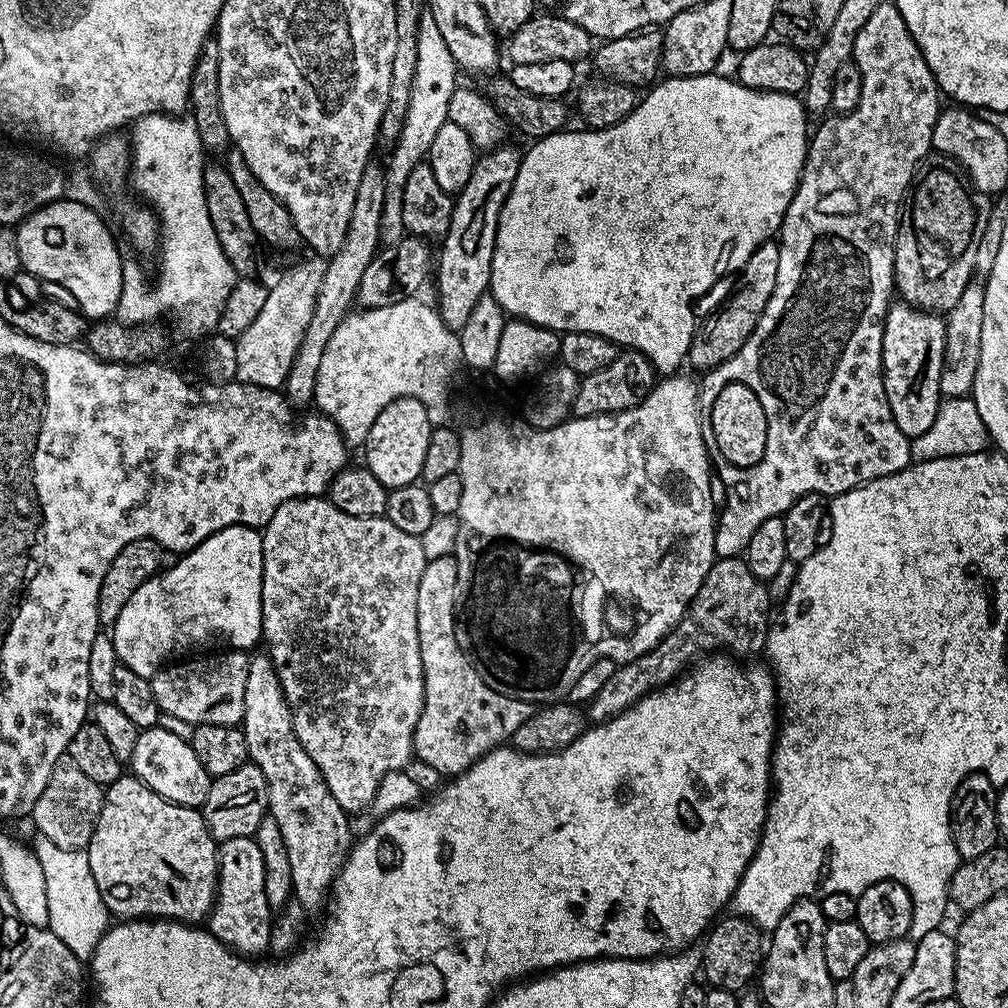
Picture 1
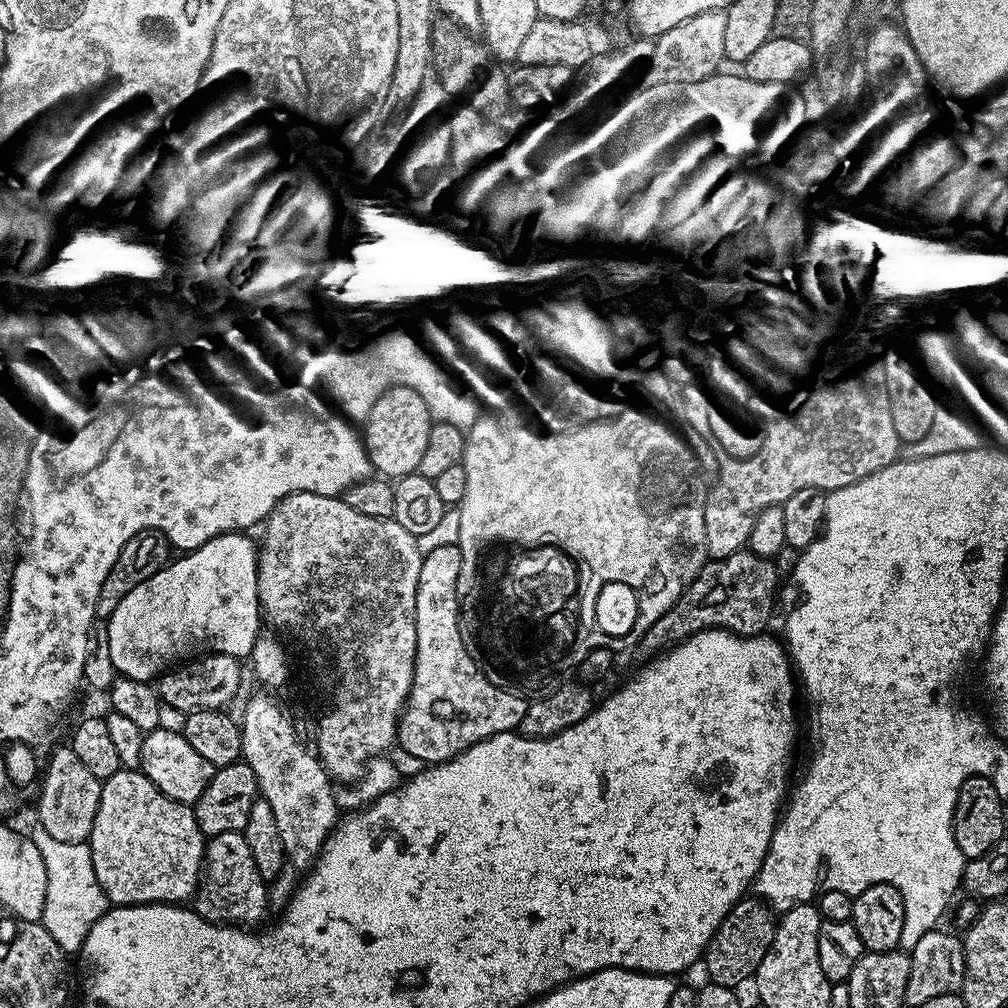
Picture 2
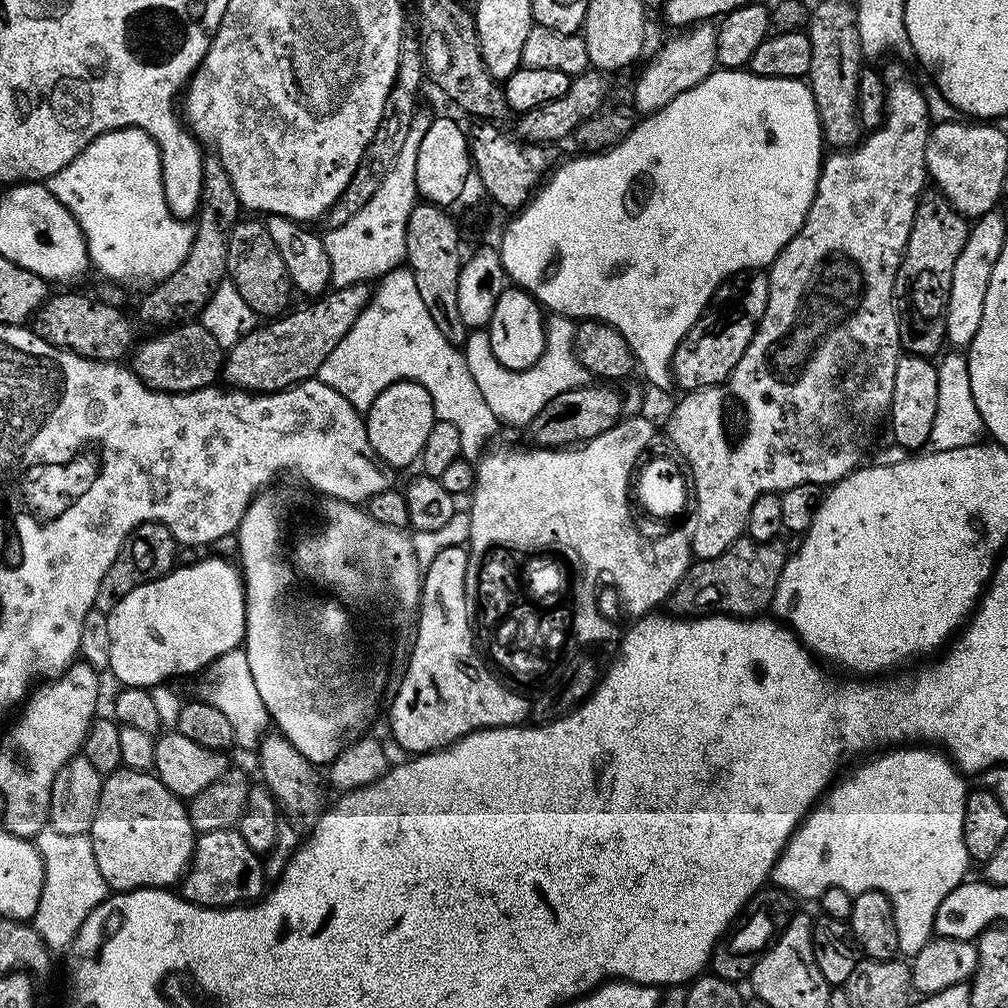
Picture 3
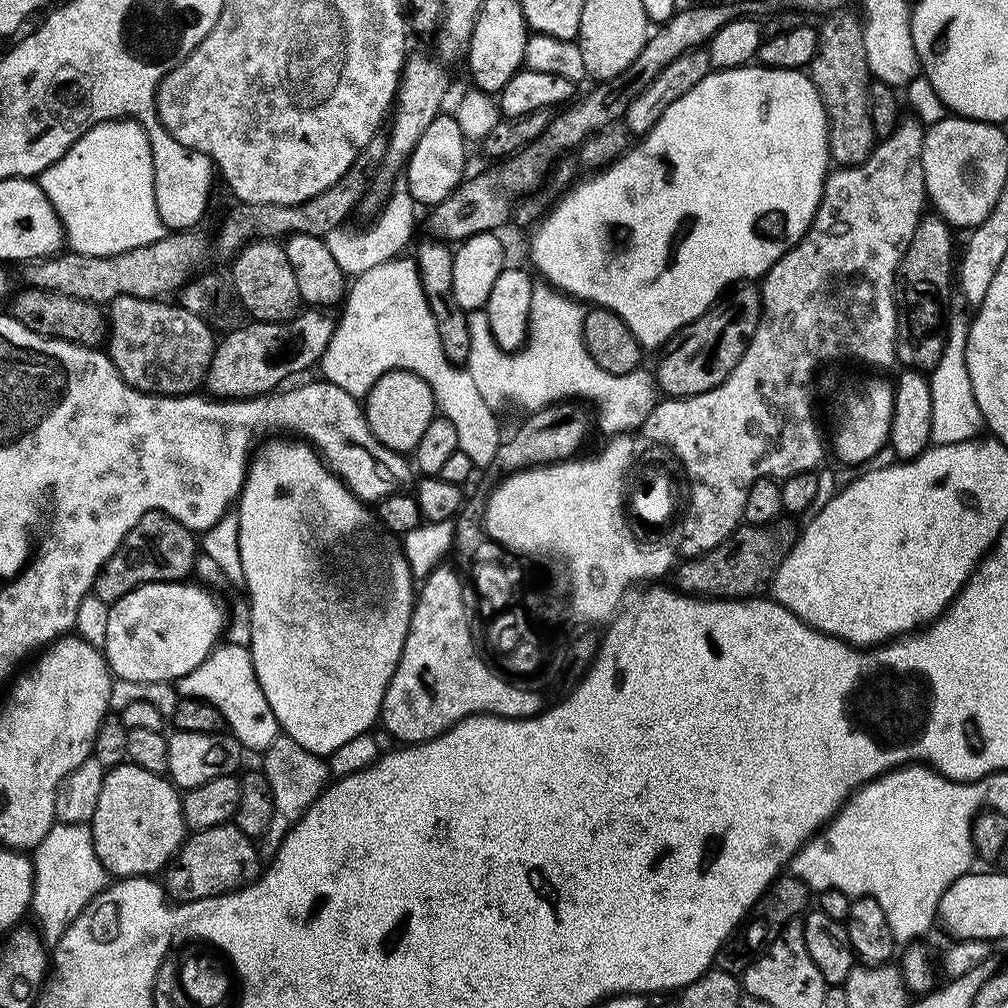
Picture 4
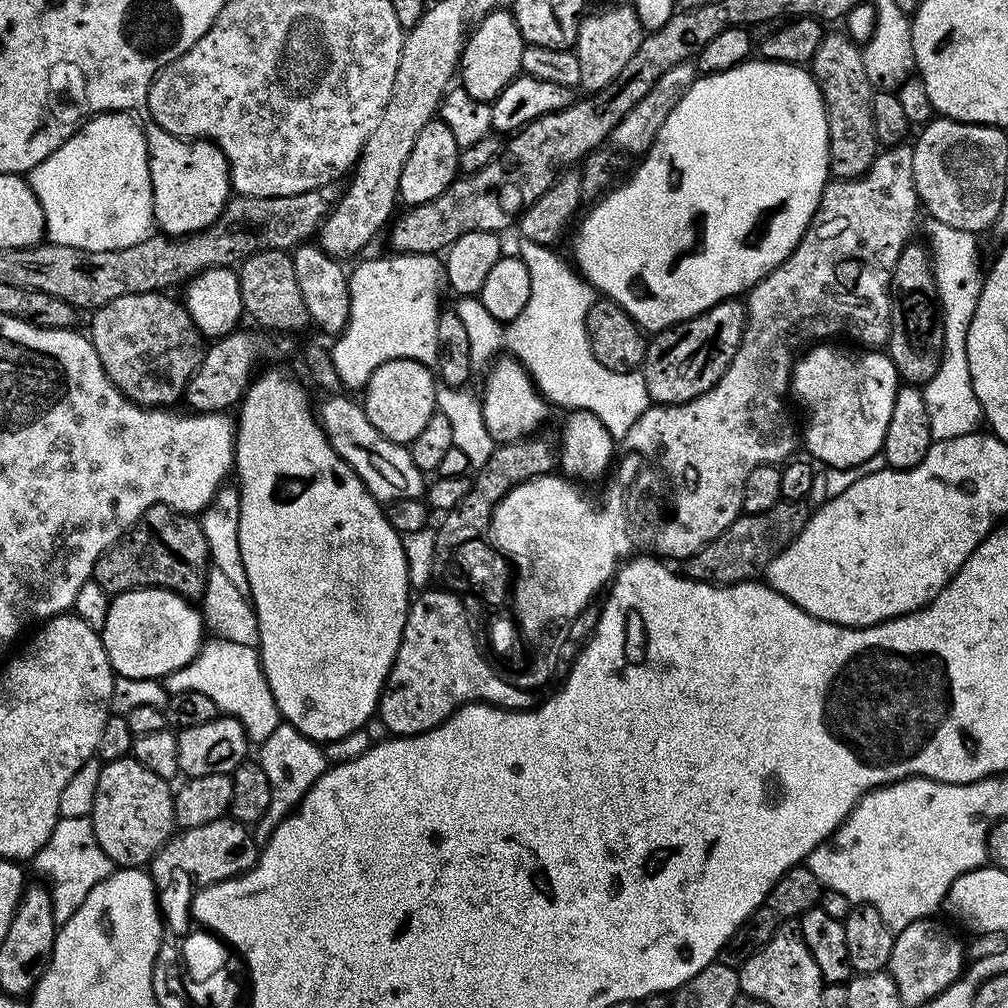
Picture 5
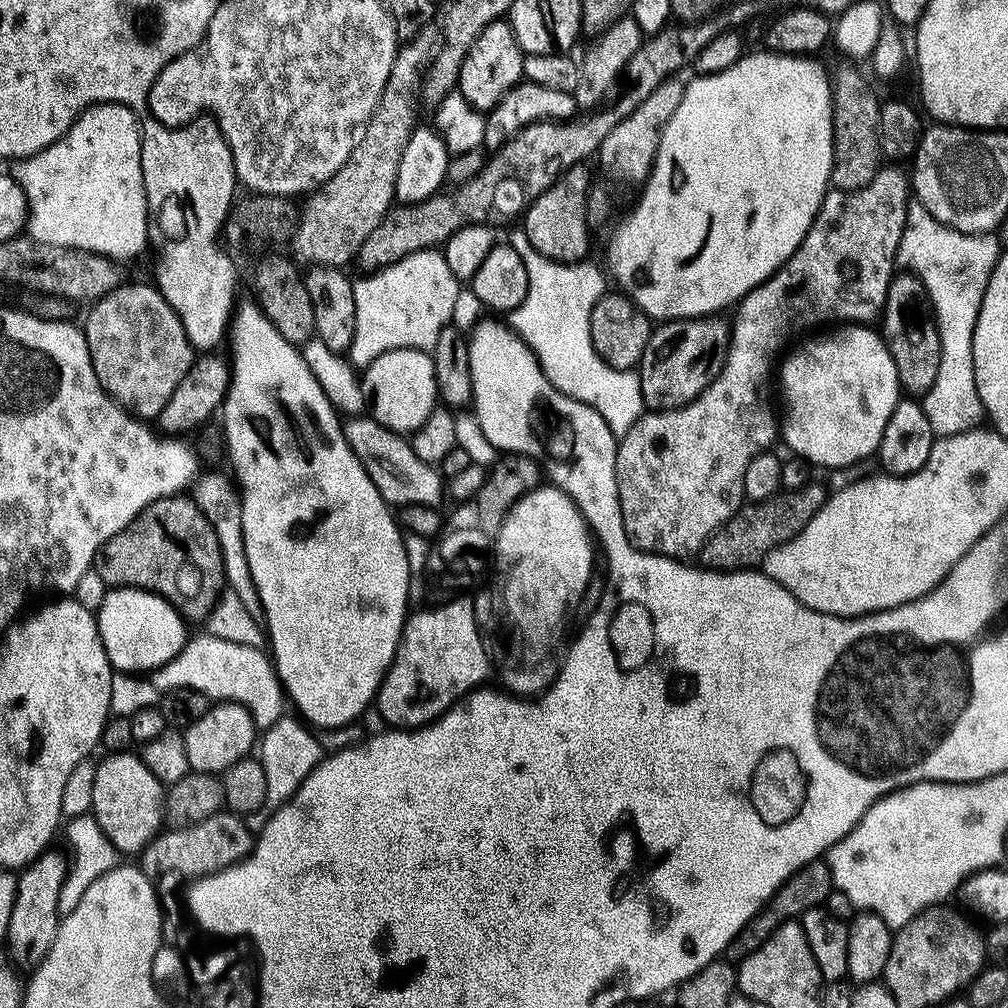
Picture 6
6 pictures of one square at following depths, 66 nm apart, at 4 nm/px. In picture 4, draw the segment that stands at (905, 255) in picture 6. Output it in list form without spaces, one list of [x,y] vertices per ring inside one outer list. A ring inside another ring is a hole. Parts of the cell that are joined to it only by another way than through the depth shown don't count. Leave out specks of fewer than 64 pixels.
[[[956,316],[946,324],[946,339],[942,358],[928,376],[930,382],[931,417],[930,438],[932,444],[953,444],[975,440],[985,427],[982,410],[974,398],[974,386],[970,386],[970,370],[966,370],[966,341],[968,341],[967,319]]]

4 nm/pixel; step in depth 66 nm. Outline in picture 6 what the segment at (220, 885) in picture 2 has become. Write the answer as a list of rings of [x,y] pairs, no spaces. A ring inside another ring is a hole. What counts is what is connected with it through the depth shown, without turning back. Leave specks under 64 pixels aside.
[[[222,810],[194,826],[161,831],[160,835],[145,846],[144,851],[139,853],[138,867],[156,891],[161,909],[168,914],[168,936],[176,936],[176,932],[180,932],[176,916],[182,911],[182,900],[178,895],[181,889],[193,880],[244,860],[252,853],[253,843],[254,833],[244,824],[243,819],[235,812]]]

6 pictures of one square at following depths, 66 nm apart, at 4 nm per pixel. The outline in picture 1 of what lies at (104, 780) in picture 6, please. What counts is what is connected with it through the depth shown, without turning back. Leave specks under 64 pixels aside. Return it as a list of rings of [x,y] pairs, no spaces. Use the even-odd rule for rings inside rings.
[[[122,774],[116,781],[104,788],[104,805],[98,814],[98,822],[94,826],[94,834],[90,838],[86,851],[90,862],[90,870],[94,873],[94,882],[98,882],[98,890],[102,894],[102,902],[106,902],[109,913],[121,921],[155,918],[158,920],[178,920],[182,924],[196,926],[212,911],[212,903],[216,901],[218,842],[210,834],[210,830],[206,826],[203,811],[187,808],[162,798],[154,790],[150,790],[150,786],[143,784],[136,776]]]

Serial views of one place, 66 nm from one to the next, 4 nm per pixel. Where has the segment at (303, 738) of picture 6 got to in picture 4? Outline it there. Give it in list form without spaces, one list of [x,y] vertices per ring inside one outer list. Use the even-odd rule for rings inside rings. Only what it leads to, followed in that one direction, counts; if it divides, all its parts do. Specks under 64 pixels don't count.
[[[279,735],[276,741],[262,753],[262,771],[270,782],[270,790],[274,794],[274,814],[270,818],[270,826],[258,838],[258,851],[261,861],[267,862],[278,854],[278,846],[290,834],[290,830],[304,816],[304,811],[320,797],[320,793],[330,783],[328,761],[323,756],[315,756],[310,750],[298,746],[286,735]]]

